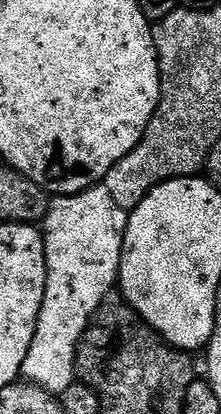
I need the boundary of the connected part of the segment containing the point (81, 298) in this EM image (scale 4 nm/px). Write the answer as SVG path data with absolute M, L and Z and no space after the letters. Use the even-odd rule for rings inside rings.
M103 184L92 186L81 193L55 195L49 201L48 213L42 219L44 255L48 269L46 292L42 300L34 340L30 344L30 352L26 352L22 374L27 381L54 395L60 395L66 388L70 388L72 382L77 381L76 349L79 348L88 325L90 330L98 311L105 305L104 297L111 290L117 289L128 216L129 211L115 203L113 196Z

